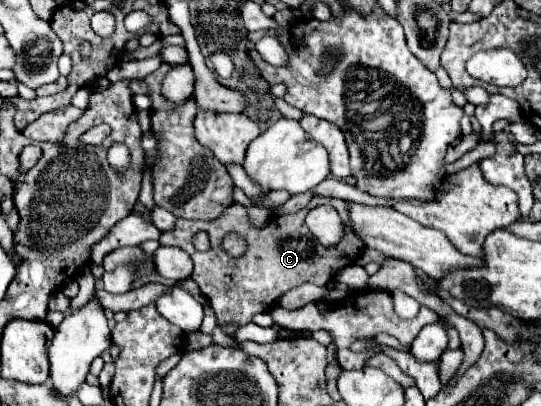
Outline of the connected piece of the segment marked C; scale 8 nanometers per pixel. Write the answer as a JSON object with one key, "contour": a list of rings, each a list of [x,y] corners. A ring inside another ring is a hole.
{"contour":[[[311,198],[311,202],[301,212],[271,218],[271,222],[261,230],[249,226],[247,210],[241,204],[233,204],[231,208],[227,208],[227,214],[223,214],[223,218],[217,218],[215,222],[179,218],[173,232],[161,232],[159,242],[161,242],[161,246],[177,246],[191,256],[193,266],[195,266],[191,278],[197,282],[203,296],[209,300],[211,308],[215,310],[219,326],[225,326],[227,322],[237,322],[237,326],[245,326],[251,322],[253,314],[269,310],[287,290],[299,286],[301,282],[321,282],[321,284],[331,282],[339,270],[343,270],[345,266],[349,266],[357,260],[357,256],[365,244],[353,232],[353,228],[347,230],[347,234],[339,242],[339,246],[323,248],[315,240],[315,236],[309,232],[309,228],[305,226],[307,212],[321,204],[333,206],[339,212],[345,226],[351,226],[347,204],[343,200],[335,200],[335,198]],[[197,232],[207,232],[211,236],[211,248],[207,252],[199,252],[193,246],[193,236]],[[227,232],[237,232],[247,238],[249,250],[243,258],[229,258],[221,250],[221,238]]]}

